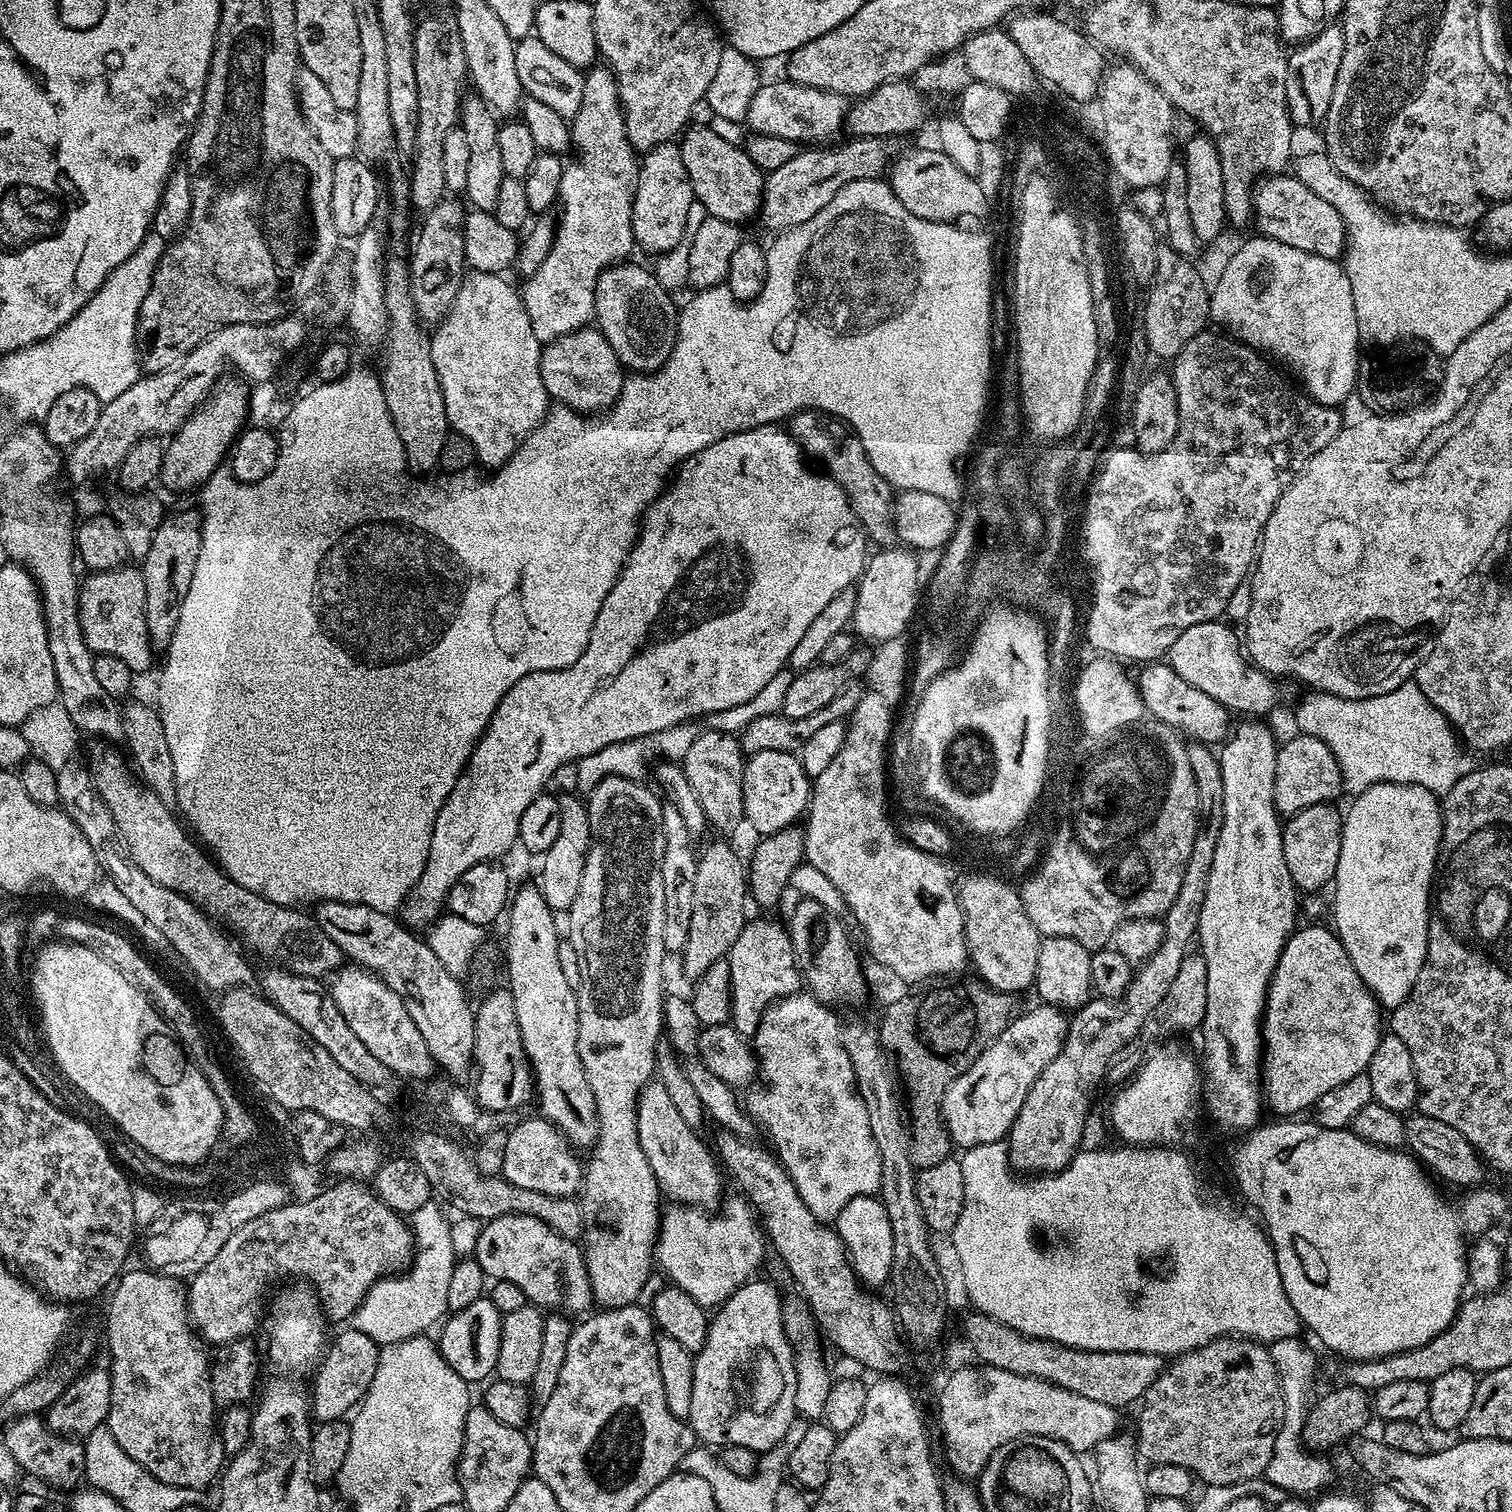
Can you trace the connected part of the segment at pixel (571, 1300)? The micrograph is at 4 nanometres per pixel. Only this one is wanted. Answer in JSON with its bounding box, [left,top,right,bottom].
[474,1214,593,1314]

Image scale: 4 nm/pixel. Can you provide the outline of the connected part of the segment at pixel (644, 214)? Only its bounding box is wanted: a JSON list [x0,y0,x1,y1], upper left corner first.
[632,143,693,254]

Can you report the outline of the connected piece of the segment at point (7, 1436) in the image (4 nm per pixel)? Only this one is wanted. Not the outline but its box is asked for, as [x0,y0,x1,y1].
[2,1415,86,1489]

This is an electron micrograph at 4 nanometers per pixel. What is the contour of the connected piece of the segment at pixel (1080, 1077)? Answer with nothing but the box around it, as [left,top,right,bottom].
[1006,742,1222,1174]

